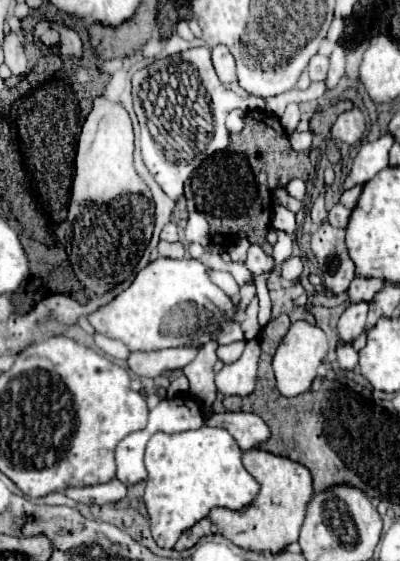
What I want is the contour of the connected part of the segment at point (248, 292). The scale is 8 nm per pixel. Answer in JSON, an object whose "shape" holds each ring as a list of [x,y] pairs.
{"shape":[[[249,281],[249,283],[241,285],[241,289],[239,289],[239,295],[241,295],[241,301],[239,301],[239,307],[237,307],[235,319],[237,319],[239,315],[243,315],[243,313],[245,313],[247,305],[249,305],[249,303],[251,303],[251,299],[255,297],[255,285],[253,285],[253,281]]]}

